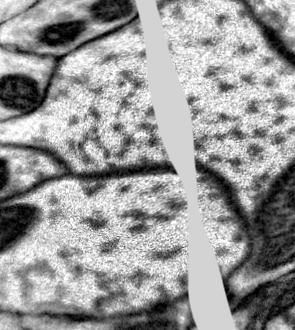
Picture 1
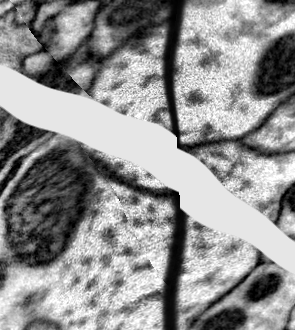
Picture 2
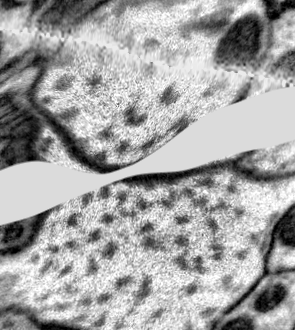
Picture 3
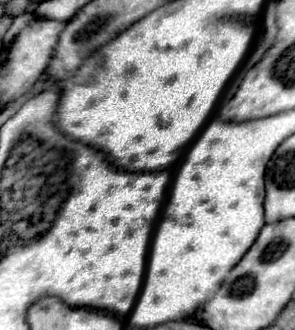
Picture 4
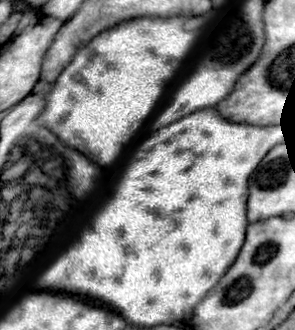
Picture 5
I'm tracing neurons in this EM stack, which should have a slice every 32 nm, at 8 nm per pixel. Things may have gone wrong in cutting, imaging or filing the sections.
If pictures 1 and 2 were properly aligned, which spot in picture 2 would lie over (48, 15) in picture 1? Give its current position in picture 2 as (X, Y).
(278, 301)

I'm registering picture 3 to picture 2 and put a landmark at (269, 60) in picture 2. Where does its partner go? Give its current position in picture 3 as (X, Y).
(229, 45)

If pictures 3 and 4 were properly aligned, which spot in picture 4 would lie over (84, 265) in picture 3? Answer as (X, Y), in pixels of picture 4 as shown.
(104, 246)

